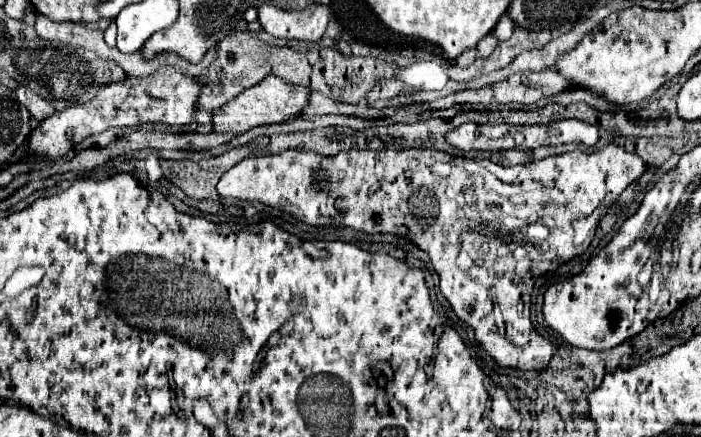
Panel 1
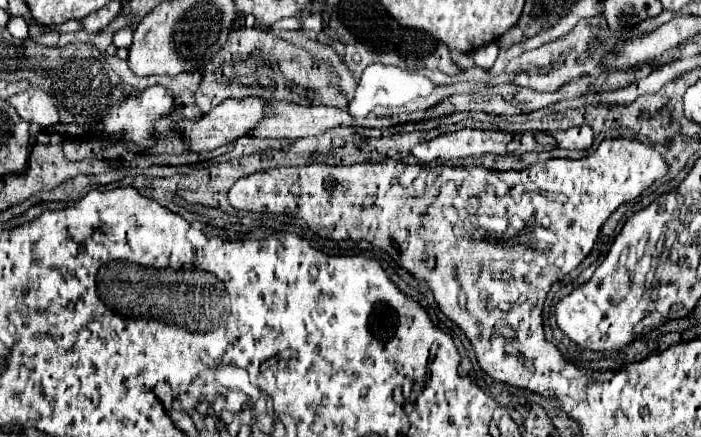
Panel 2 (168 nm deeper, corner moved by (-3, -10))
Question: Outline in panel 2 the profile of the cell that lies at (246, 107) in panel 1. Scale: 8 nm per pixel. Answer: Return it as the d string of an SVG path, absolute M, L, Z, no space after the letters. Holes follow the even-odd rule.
M251 96L245 100L225 100L225 104L219 104L217 108L213 108L213 112L205 114L197 122L187 122L187 120L179 122L179 128L193 152L207 152L223 146L225 142L235 142L237 138L247 136L261 122L261 118L265 118L267 108L269 108L267 100L257 96Z

